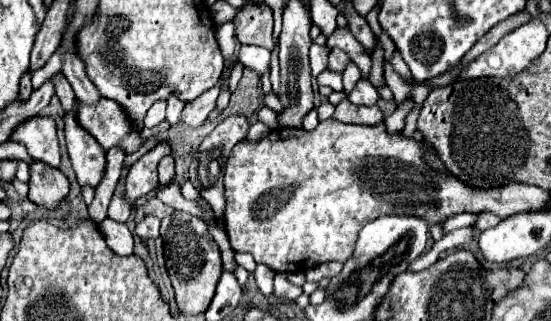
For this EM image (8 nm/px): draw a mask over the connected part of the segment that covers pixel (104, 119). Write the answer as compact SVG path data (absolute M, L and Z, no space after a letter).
M106 98L100 100L96 108L88 108L82 104L76 110L76 122L86 132L90 132L104 150L122 146L126 154L132 154L144 144L140 132L132 128L132 124L128 124L128 116L124 116L116 102Z

